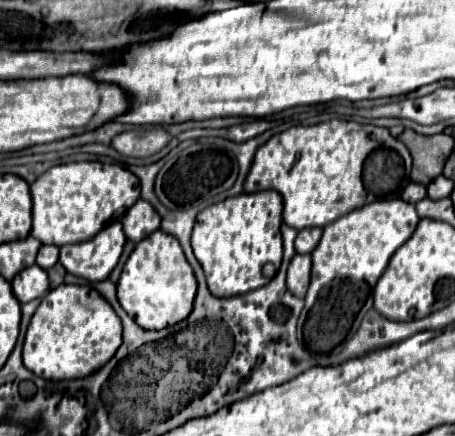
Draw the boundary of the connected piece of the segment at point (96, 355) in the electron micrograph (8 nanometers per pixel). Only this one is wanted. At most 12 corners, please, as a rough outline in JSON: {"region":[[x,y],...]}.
{"region":[[59,285],[23,365],[49,381],[99,371],[123,327],[99,291]]}

